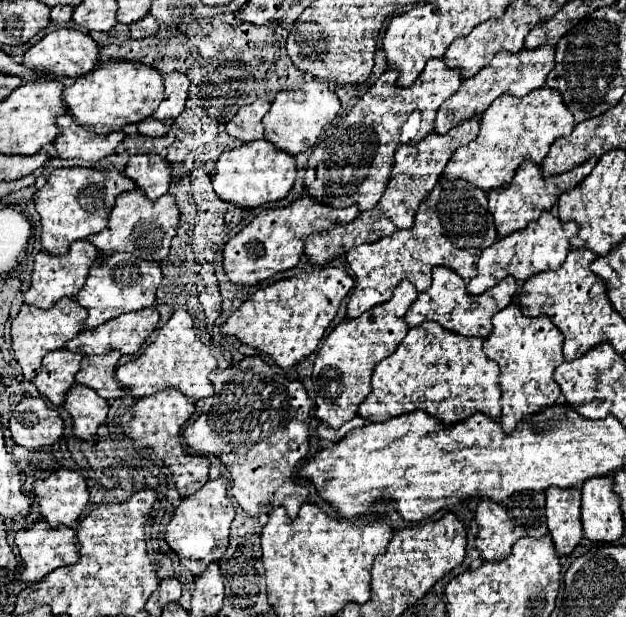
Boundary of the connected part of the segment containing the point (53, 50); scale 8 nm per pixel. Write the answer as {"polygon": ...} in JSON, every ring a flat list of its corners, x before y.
{"polygon":[[58,28,46,34,38,44,34,44,24,54,24,64,28,68,50,68,50,78,62,78,62,76,78,78,94,70,94,66,98,64,98,44,88,34,82,34,80,30]]}

